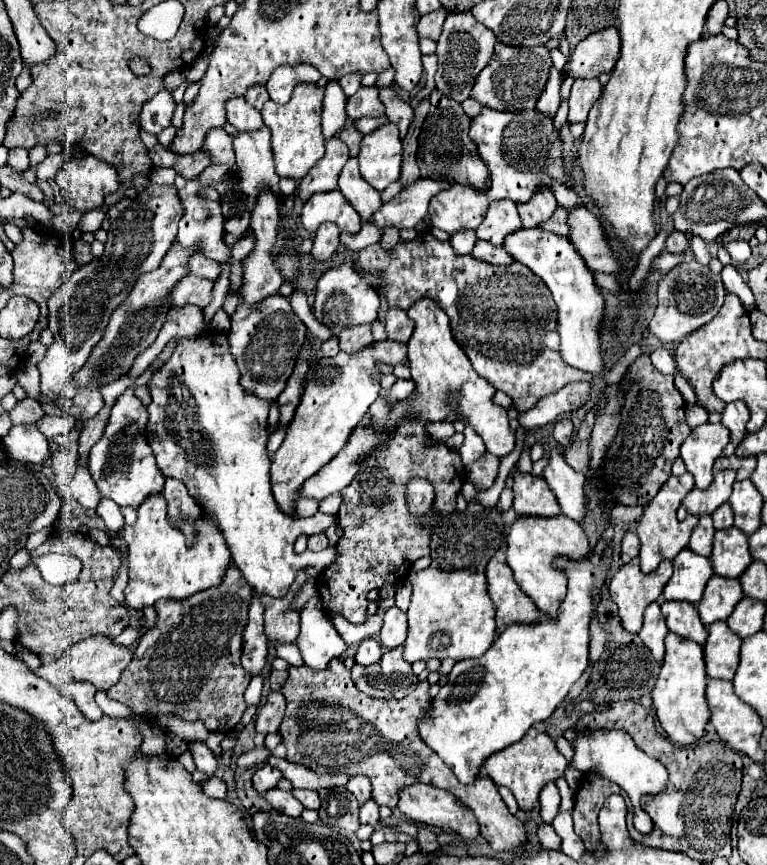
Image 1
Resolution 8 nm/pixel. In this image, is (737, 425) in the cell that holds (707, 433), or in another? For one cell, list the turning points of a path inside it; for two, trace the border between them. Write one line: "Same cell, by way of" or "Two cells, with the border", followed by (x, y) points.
Two cells, with the border (719, 422), (724, 424), (724, 426), (726, 426), (726, 428), (730, 430), (730, 441), (728, 442), (726, 449), (723, 451), (722, 456)

